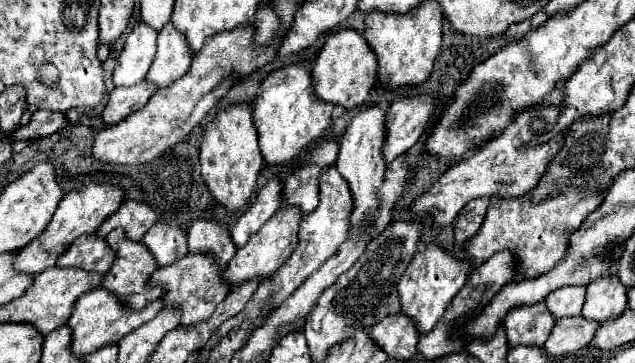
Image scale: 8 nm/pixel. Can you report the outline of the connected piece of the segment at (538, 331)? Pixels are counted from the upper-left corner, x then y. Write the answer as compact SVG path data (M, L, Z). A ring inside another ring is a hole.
M545 302L531 304L531 306L529 304L515 306L503 318L509 346L519 346L519 344L543 346L547 336L551 334L553 324L555 324L555 318L547 310Z

